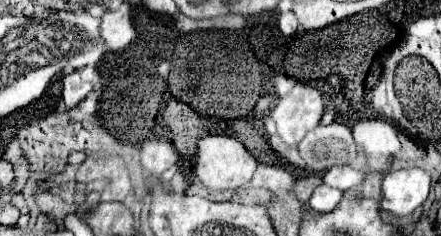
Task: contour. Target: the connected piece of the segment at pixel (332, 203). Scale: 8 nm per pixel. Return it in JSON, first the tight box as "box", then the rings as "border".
{"box":[310,184,344,212],"border":[[[320,184],[318,188],[314,188],[312,196],[310,196],[310,206],[316,210],[316,212],[330,212],[330,210],[336,210],[340,206],[340,202],[344,200],[344,190],[338,190],[338,188],[332,188],[328,184]]]}

